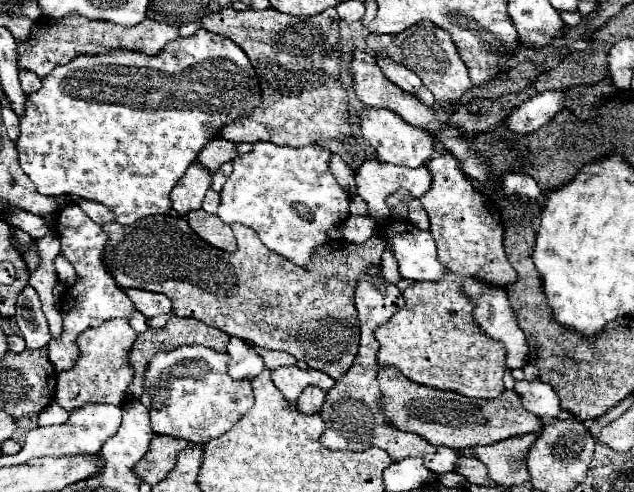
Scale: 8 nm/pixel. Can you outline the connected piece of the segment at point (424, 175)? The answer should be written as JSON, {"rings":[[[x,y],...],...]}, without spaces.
{"rings":[[[365,160],[357,172],[357,194],[367,202],[369,216],[375,220],[387,218],[385,198],[399,188],[405,188],[413,194],[413,198],[423,196],[431,188],[431,174],[425,166],[421,168],[401,168],[381,164],[377,160]]]}

